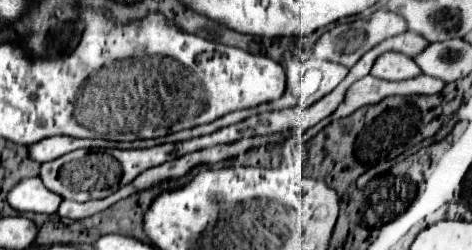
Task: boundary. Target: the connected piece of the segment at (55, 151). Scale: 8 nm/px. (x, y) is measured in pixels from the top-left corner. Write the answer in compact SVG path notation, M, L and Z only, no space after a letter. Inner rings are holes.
M55 136L55 138L47 138L47 140L41 140L33 146L29 146L29 158L35 162L49 162L49 160L55 160L67 152L77 150L77 148L101 148L101 140Z

